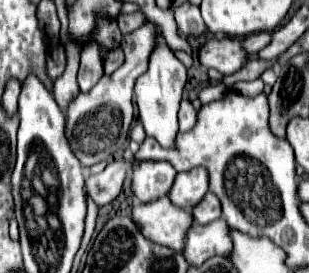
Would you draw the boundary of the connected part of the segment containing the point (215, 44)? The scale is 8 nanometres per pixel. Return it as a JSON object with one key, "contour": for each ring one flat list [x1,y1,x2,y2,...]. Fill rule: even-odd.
{"contour":[[208,39,198,49,198,61,206,69,216,69,222,75,232,75,246,63,246,53,238,39]]}

